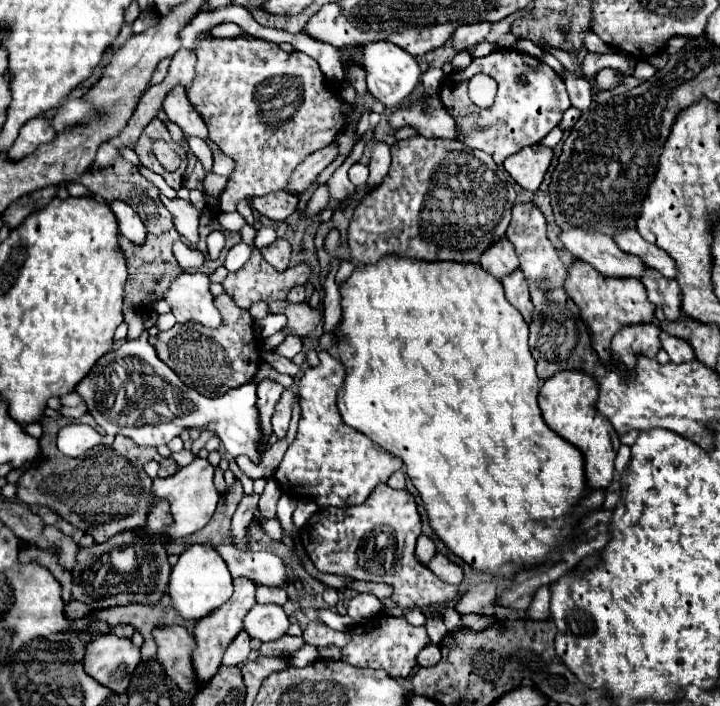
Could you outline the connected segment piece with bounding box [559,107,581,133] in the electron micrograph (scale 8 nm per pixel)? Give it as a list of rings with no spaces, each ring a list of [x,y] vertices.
[[[567,109],[565,111],[565,115],[563,115],[563,119],[561,119],[561,123],[559,123],[559,129],[563,131],[563,133],[567,133],[575,123],[577,123],[577,119],[581,117],[581,111],[579,109]]]

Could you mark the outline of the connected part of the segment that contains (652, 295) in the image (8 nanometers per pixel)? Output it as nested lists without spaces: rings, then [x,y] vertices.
[[[649,269],[649,277],[645,277],[643,285],[647,289],[649,301],[657,305],[655,317],[658,321],[679,321],[683,317],[683,311],[681,311],[683,293],[675,279],[661,277],[661,273],[657,273],[655,269]]]

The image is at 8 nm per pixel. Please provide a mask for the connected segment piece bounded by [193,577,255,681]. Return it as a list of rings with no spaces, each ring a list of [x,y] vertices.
[[[237,577],[233,579],[233,595],[229,601],[225,601],[225,605],[221,605],[221,609],[215,609],[211,615],[203,617],[201,621],[197,621],[195,625],[195,631],[193,631],[193,637],[197,641],[197,649],[193,653],[193,665],[197,669],[197,677],[201,681],[209,681],[219,665],[221,665],[221,657],[223,657],[223,651],[225,647],[229,645],[229,641],[243,629],[243,617],[247,615],[247,611],[255,605],[255,583],[247,577]]]

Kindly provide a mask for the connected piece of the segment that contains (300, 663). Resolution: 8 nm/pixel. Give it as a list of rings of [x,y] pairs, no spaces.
[[[306,644],[299,651],[290,656],[290,662],[296,667],[305,667],[316,661],[318,649],[315,646]]]

